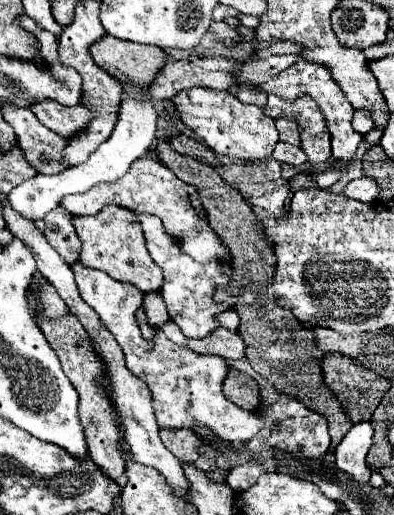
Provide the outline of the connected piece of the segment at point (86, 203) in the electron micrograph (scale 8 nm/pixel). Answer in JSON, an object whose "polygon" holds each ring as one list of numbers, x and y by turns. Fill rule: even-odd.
{"polygon":[[150,156,138,158,130,166,130,170,114,182,96,184,88,192,70,194,60,200,60,206,74,216,94,216,102,210,104,204,116,204,116,206,122,206,122,208,128,208,134,212,150,212,150,214,158,216,164,222,164,228,168,228,168,232,182,242,182,250,198,262,232,260,228,246,210,228,196,188,192,188,190,184,176,178,176,174,172,170,168,170,162,162,158,162]]}

